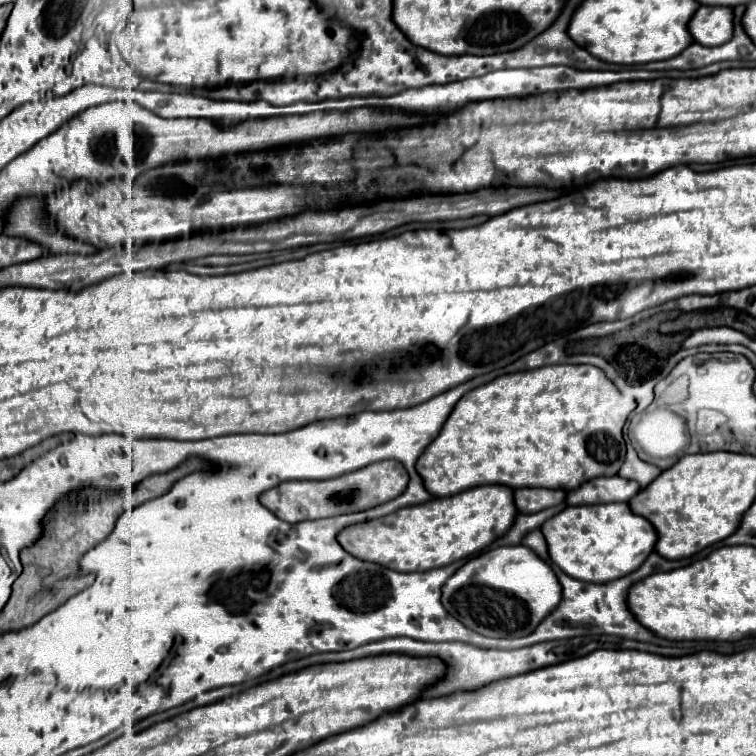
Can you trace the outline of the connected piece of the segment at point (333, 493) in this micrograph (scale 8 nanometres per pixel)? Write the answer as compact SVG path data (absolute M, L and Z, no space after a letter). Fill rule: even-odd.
M379 461L371 463L359 471L341 475L337 479L327 481L287 481L281 483L267 493L261 495L261 503L281 521L287 523L299 523L307 519L323 519L323 517L335 517L343 513L357 513L371 507L377 507L381 503L387 503L395 497L399 497L409 483L409 475L405 467L397 461Z

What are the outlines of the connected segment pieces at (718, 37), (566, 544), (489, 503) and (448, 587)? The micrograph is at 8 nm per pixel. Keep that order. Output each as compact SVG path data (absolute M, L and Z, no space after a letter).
M701 5L689 23L689 31L697 43L707 43L711 47L727 43L733 35L733 9Z
M627 503L567 507L541 527L551 561L569 577L587 583L609 583L637 571L653 553L657 531L635 513Z
M481 485L459 495L433 499L397 513L345 527L337 541L353 557L379 563L387 569L411 573L445 567L487 549L513 525L517 507L513 489L507 485Z
M497 547L469 559L443 585L441 603L465 627L485 637L529 635L561 601L561 585L553 569L529 547Z

